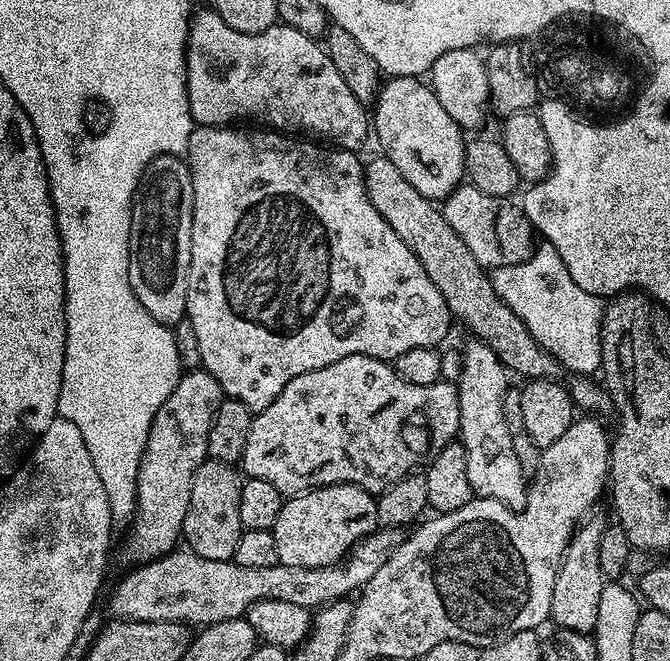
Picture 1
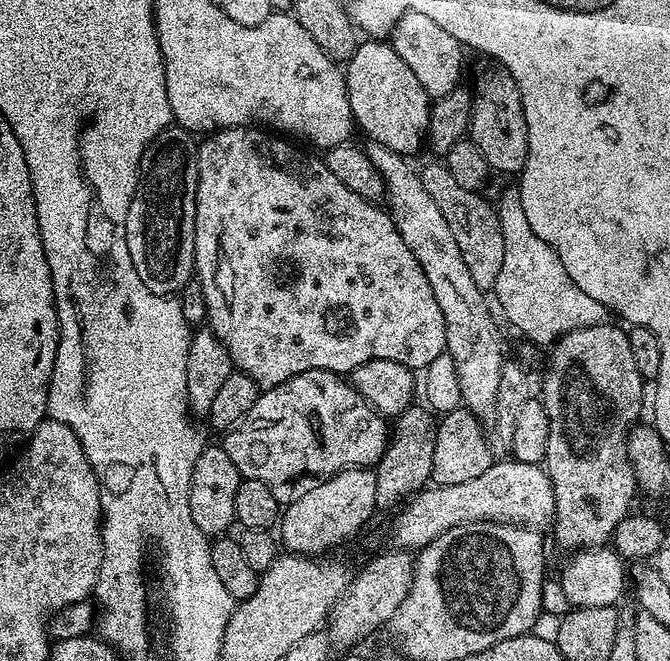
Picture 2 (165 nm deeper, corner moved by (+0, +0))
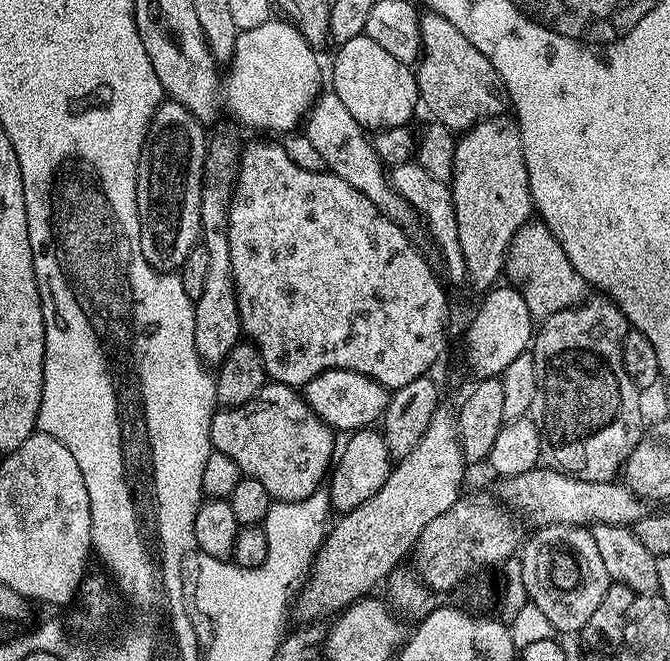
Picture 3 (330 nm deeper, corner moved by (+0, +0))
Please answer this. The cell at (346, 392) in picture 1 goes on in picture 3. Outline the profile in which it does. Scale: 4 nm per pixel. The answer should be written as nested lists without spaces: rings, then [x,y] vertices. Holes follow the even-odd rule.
[[[275,382],[265,383],[263,390],[242,406],[221,407],[210,422],[213,449],[234,458],[241,473],[262,482],[276,502],[301,500],[321,487],[338,448],[335,438],[333,429],[312,413],[295,387]]]

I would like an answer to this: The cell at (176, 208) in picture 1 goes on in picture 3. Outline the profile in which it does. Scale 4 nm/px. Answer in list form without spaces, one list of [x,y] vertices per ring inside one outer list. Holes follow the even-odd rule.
[[[168,98],[158,105],[140,148],[136,171],[136,205],[140,219],[140,245],[146,262],[155,272],[175,273],[186,262],[186,254],[202,236],[200,226],[200,188],[204,185],[204,160],[208,157],[209,137],[204,136],[205,125],[186,106]]]

